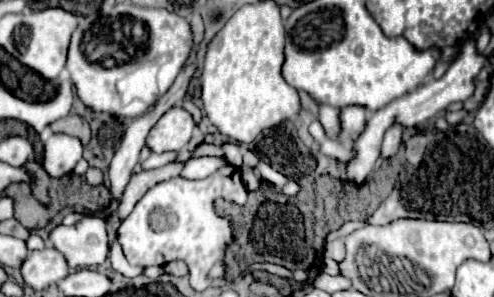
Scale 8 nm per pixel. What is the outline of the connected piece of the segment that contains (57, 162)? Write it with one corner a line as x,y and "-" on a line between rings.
53,134
45,142
43,168
49,176
65,176
71,174
75,164
83,156
83,144
79,138
67,134

